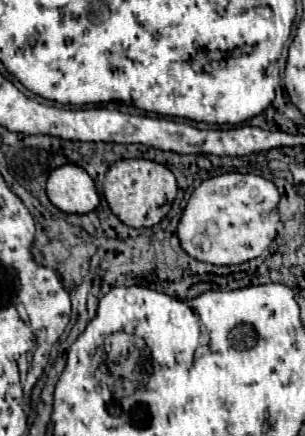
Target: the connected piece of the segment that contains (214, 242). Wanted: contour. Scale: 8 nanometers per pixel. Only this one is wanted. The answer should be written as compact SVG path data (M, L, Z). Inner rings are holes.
M222 174L222 176L214 176L204 180L190 196L180 224L178 224L178 238L182 248L196 260L200 262L208 262L208 264L216 264L216 266L230 266L230 264L242 264L248 262L256 256L260 256L268 244L274 240L276 230L278 230L278 206L280 194L276 190L276 186L256 174Z

